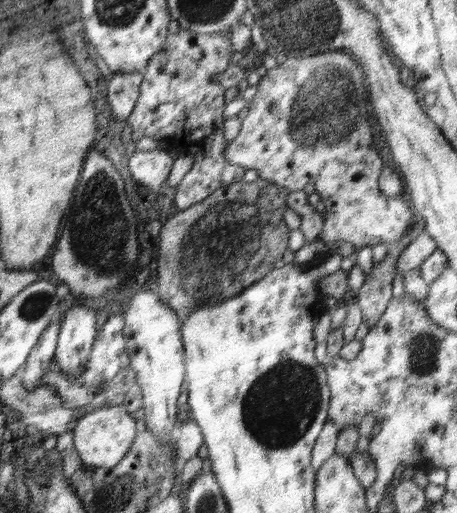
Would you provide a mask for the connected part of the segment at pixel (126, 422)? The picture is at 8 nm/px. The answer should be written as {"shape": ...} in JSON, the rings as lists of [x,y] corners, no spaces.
{"shape":[[[109,404],[95,411],[89,411],[77,422],[73,433],[75,451],[79,454],[83,466],[113,468],[117,465],[135,440],[139,424],[125,410],[124,404]]]}

